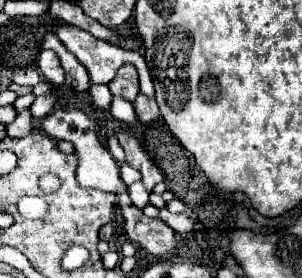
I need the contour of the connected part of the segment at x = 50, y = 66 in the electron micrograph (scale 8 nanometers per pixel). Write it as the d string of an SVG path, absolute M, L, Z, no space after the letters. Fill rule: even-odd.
M47 49L41 51L41 55L39 55L39 69L41 69L41 73L45 75L45 79L51 85L61 87L65 83L65 73L63 73L63 69L59 65L59 59L57 59L57 55L53 51L47 51Z

